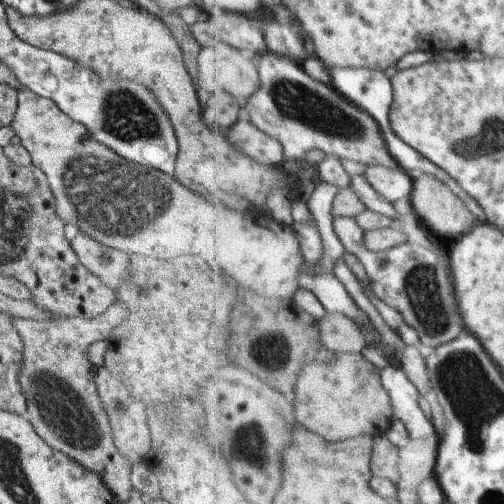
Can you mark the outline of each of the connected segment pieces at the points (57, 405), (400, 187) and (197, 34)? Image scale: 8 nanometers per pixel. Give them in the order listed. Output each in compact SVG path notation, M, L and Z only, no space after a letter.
M115 300L106 312L91 320L82 317L63 317L59 321L10 318L11 327L22 343L18 388L26 402L26 418L31 429L52 450L97 475L119 499L126 498L131 490L131 464L114 444L108 418L94 388L95 368L86 351L90 345L104 342L108 333L126 320L128 315L126 306Z
M372 165L366 168L364 178L391 203L395 200L401 200L401 198L408 200L411 198L414 186L412 179L410 174L407 174L400 167Z
M213 11L204 14L201 20L189 25L195 48L224 42L241 51L255 54L271 51L266 44L259 22L247 16L228 11Z

